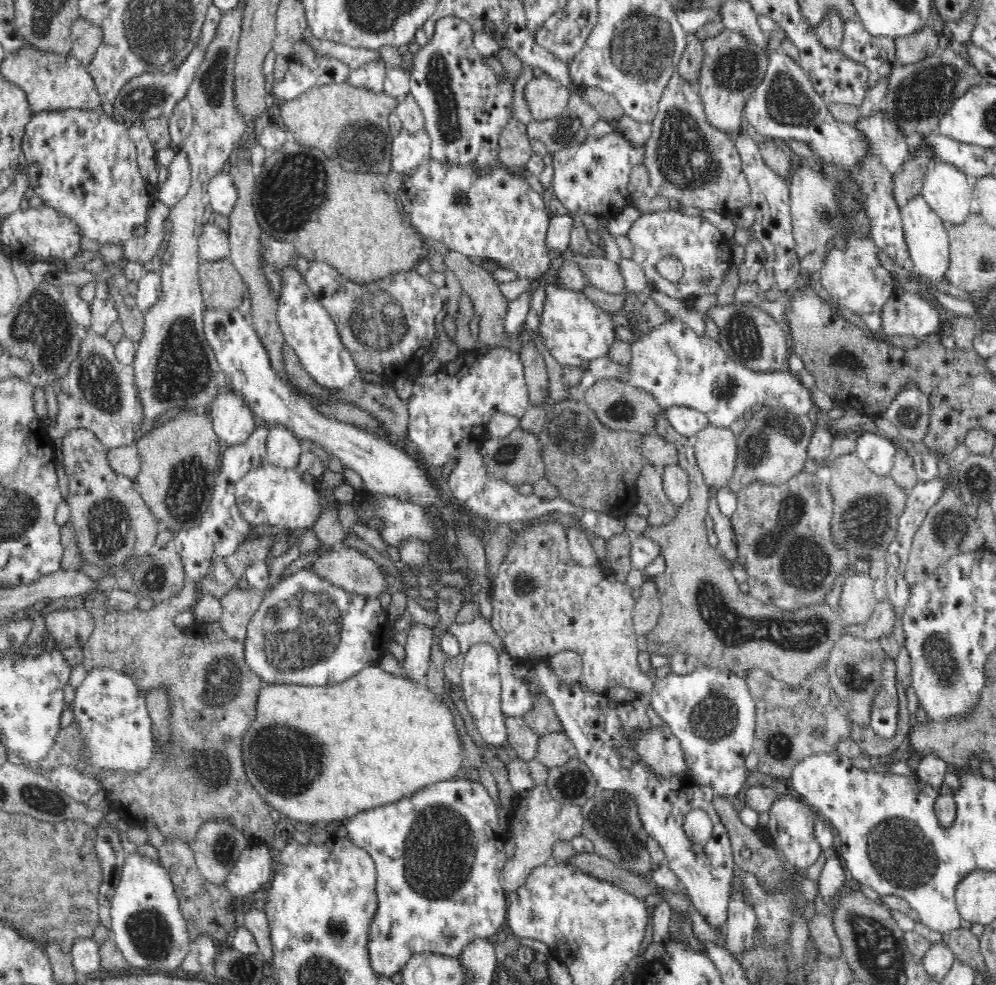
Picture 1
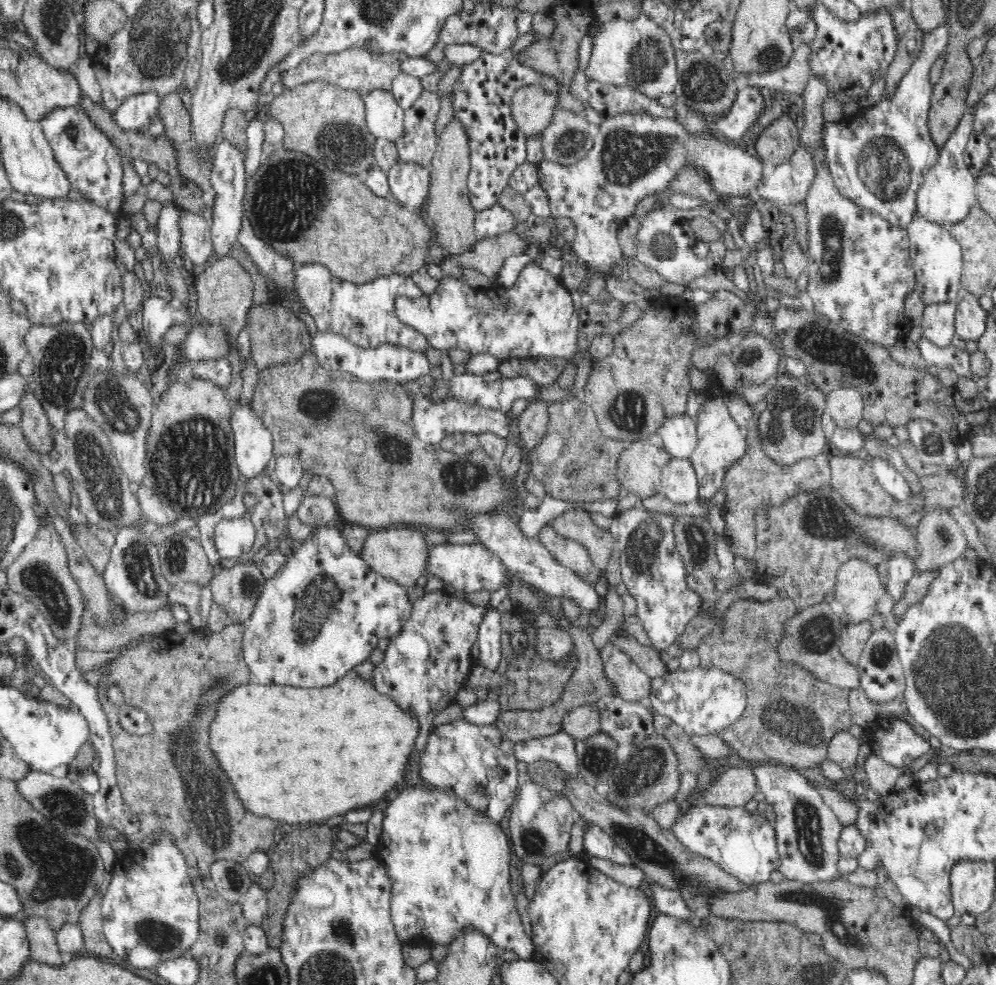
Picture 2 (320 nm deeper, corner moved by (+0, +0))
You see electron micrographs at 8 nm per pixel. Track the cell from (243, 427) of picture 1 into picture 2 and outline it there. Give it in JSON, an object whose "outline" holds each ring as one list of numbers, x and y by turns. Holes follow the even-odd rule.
{"outline":[[242,398,232,414,235,461,242,479,261,477,273,452,273,436,263,426,257,412,252,412]]}

